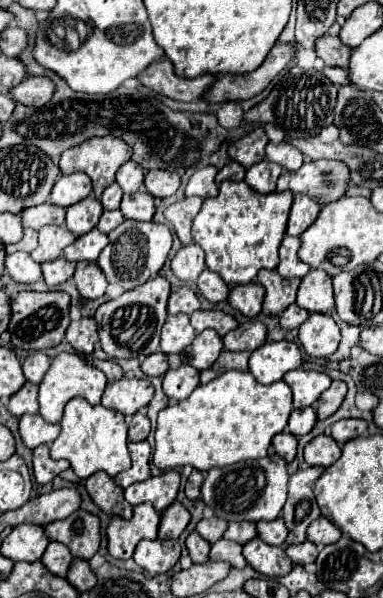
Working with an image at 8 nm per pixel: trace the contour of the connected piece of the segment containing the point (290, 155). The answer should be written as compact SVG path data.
M269 142L269 144L267 144L267 158L269 158L271 162L277 162L277 164L279 164L281 168L285 168L285 170L297 170L297 168L301 168L301 164L303 164L301 152L299 152L295 146L287 144L287 142L281 142L281 144Z

